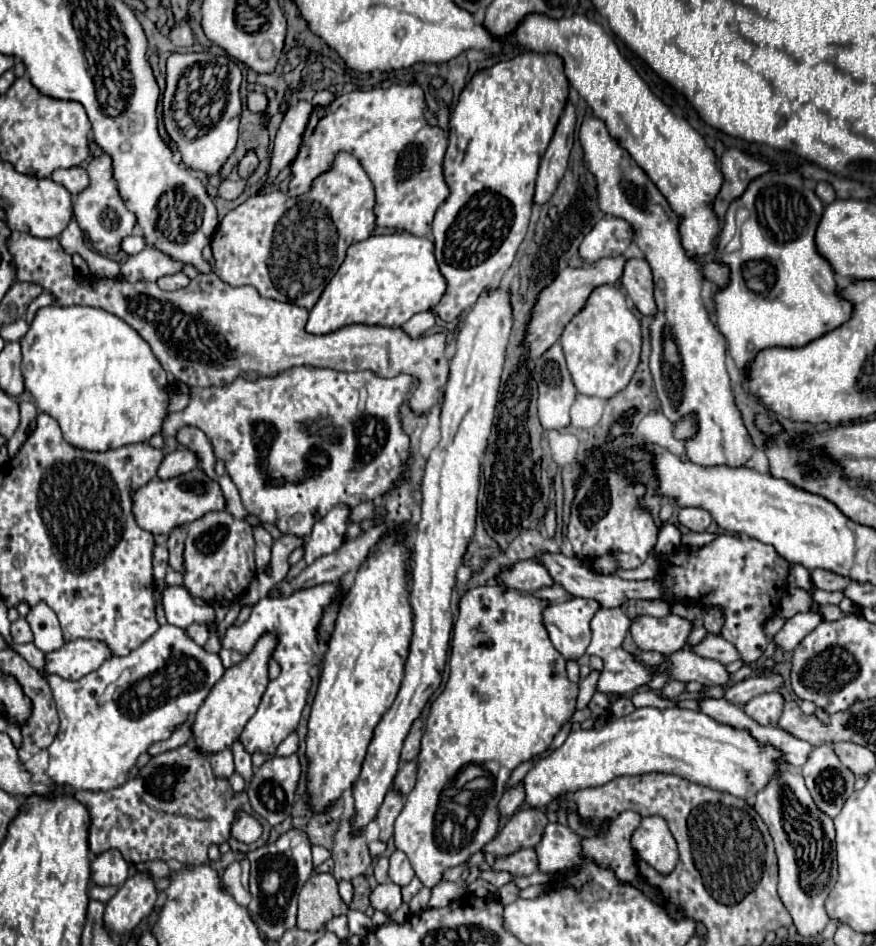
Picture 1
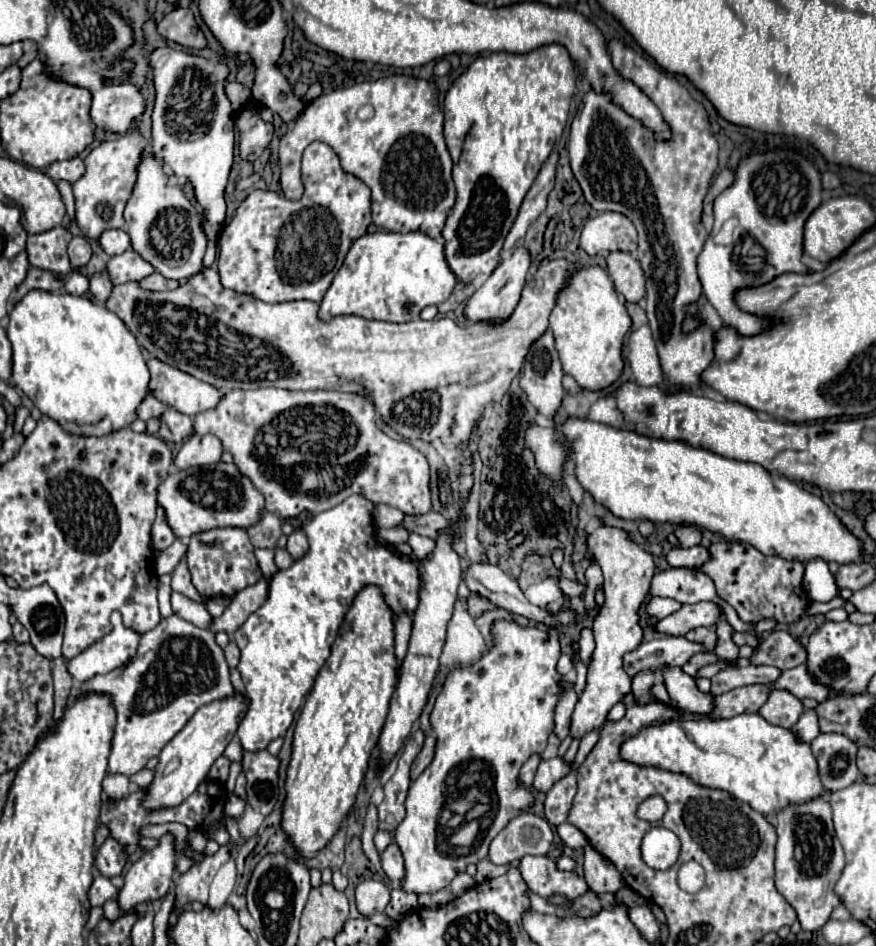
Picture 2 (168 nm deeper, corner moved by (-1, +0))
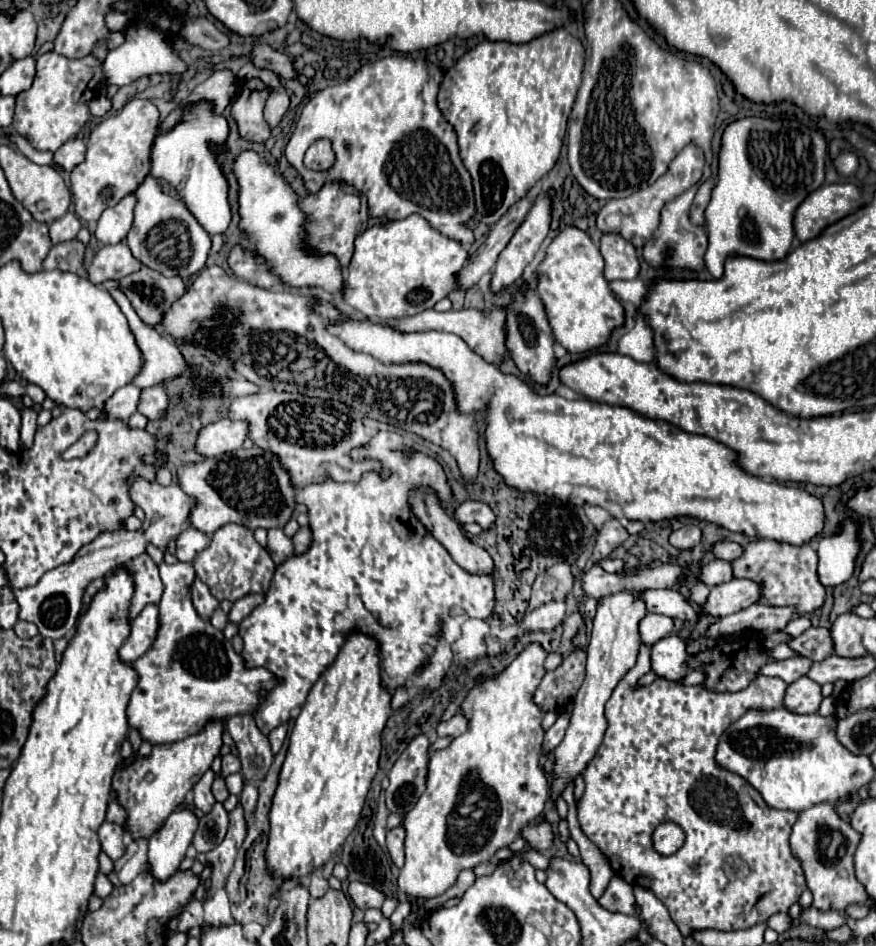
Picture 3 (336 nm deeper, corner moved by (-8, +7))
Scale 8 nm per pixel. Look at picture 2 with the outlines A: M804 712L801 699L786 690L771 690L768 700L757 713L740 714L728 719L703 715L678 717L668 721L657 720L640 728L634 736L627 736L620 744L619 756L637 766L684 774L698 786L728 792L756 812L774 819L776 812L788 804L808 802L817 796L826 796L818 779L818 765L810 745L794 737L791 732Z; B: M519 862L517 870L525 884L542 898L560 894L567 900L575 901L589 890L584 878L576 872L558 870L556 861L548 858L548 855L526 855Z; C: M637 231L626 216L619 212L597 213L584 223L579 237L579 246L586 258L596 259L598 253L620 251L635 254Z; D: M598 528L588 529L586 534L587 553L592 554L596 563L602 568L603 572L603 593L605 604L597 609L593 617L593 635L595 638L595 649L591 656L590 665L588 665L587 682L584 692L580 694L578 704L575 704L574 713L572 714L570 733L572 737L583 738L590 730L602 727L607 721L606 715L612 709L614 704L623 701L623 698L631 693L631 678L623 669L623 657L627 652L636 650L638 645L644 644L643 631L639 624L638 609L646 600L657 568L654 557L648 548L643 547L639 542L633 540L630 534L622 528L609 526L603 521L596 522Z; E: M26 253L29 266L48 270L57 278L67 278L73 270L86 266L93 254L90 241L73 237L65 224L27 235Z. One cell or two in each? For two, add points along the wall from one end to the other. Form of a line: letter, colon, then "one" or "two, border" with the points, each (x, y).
A: two, border (756, 713), (759, 713), (774, 725), (790, 729)
B: one
C: one
D: one
E: two, border (72, 236), (66, 246), (66, 252), (69, 264), (73, 269)

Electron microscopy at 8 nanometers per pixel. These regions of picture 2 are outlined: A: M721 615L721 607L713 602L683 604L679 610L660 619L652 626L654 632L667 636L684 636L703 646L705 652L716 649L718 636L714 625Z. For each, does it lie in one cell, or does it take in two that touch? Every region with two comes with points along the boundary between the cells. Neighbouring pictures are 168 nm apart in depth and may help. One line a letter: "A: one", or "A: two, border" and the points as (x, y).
A: two, border (713, 627), (695, 627), (685, 636)

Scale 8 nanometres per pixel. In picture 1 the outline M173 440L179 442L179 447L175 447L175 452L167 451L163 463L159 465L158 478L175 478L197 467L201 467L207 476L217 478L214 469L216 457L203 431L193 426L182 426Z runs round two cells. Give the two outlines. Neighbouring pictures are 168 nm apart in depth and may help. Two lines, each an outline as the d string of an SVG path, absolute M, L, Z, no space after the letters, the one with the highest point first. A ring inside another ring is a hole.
M182 426L178 429L177 434L173 438L174 442L179 442L177 446L189 448L193 450L195 454L199 457L199 463L201 469L205 471L207 476L217 478L215 474L215 463L216 457L213 453L213 448L210 447L210 442L207 440L205 433L199 428L194 428L193 426Z
M175 447L175 452L167 451L163 463L159 465L157 477L167 480L185 474L189 470L200 467L199 457L193 450L184 447Z

